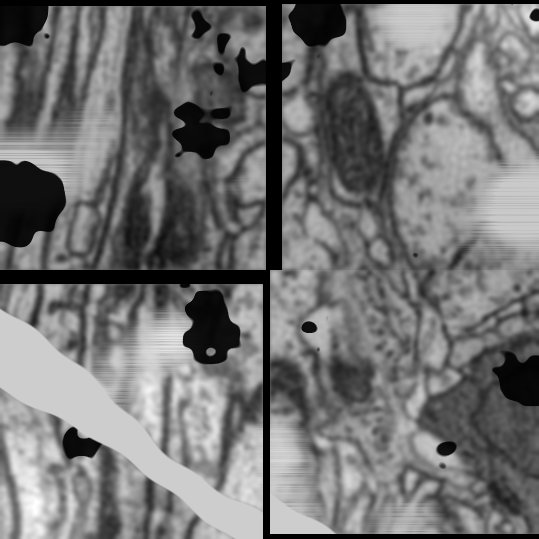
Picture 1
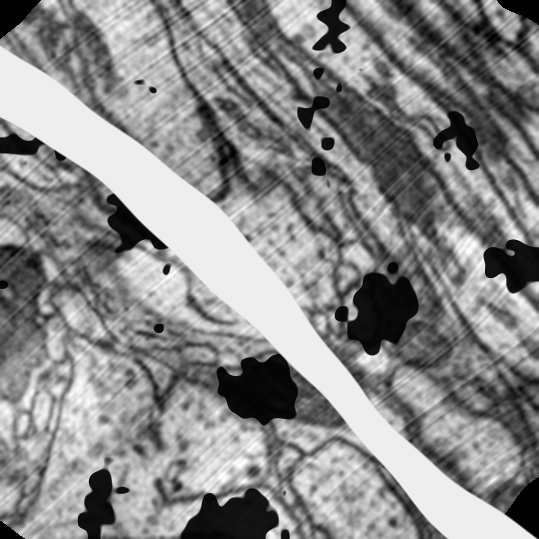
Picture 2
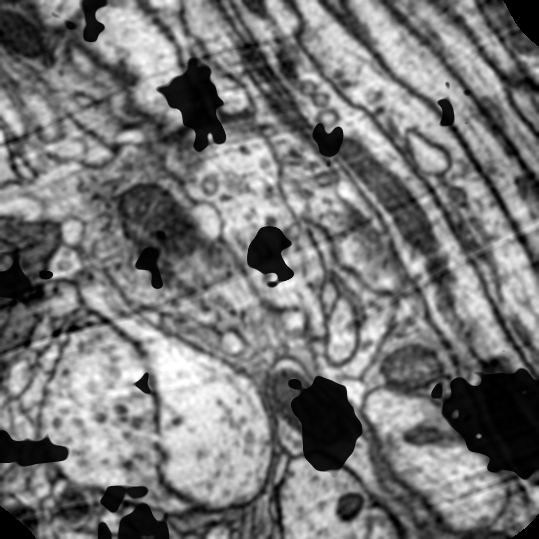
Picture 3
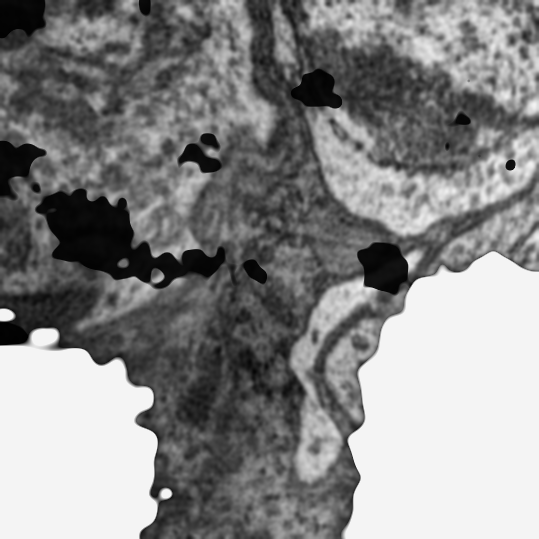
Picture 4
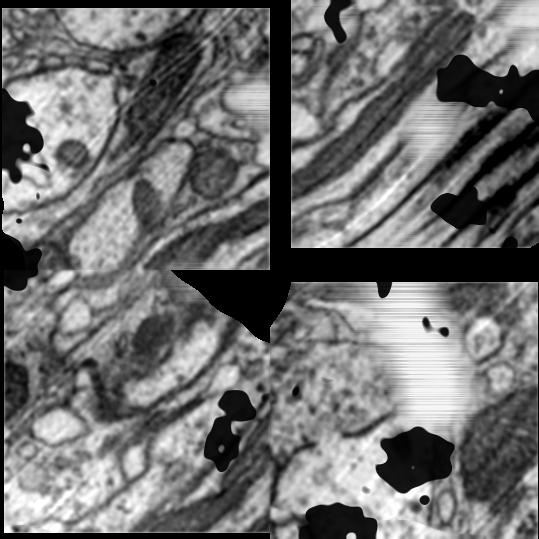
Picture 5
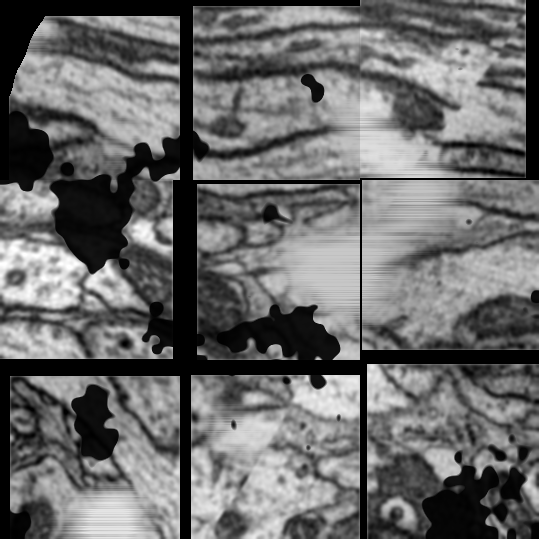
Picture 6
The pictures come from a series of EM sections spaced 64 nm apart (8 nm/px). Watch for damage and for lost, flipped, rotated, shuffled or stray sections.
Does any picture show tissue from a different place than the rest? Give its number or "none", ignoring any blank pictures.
4

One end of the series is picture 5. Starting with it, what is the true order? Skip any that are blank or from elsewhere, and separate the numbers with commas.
5, 3, 1, 2, 6

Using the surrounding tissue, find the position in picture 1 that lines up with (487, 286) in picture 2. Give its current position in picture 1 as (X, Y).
(142, 78)

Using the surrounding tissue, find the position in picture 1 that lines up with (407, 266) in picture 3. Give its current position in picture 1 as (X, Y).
(167, 176)

